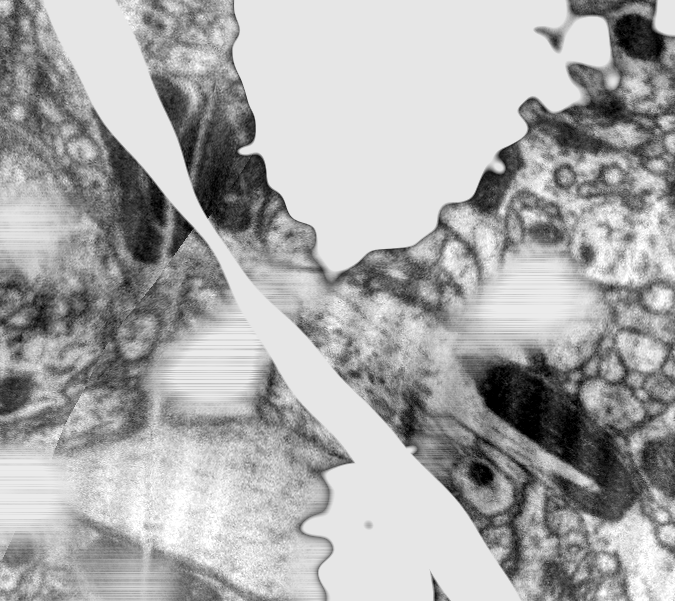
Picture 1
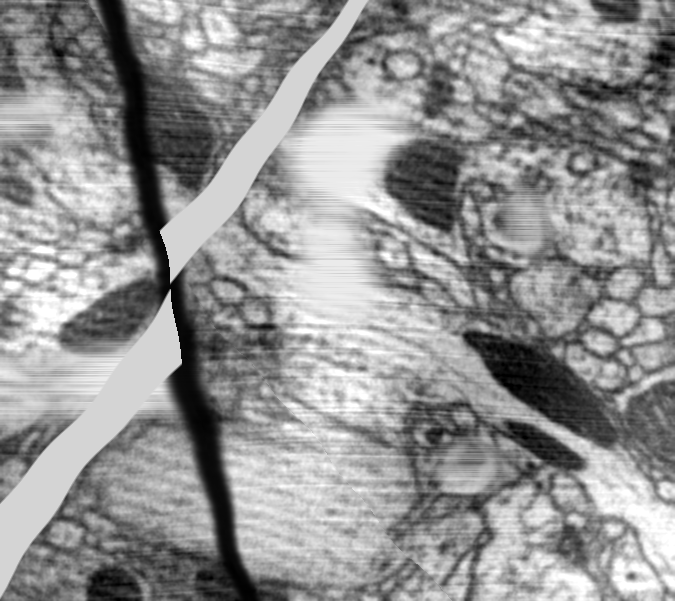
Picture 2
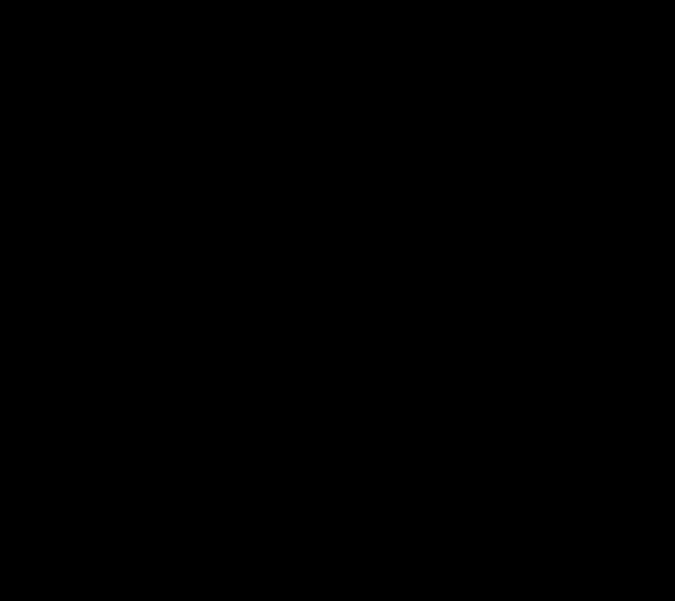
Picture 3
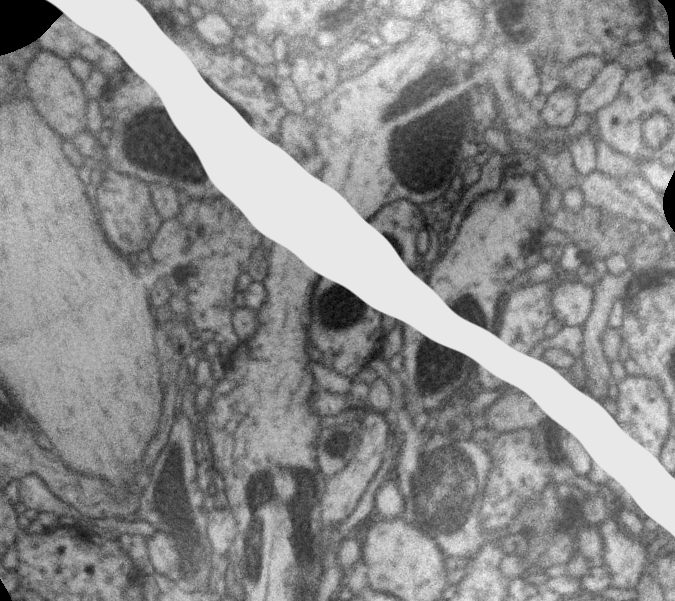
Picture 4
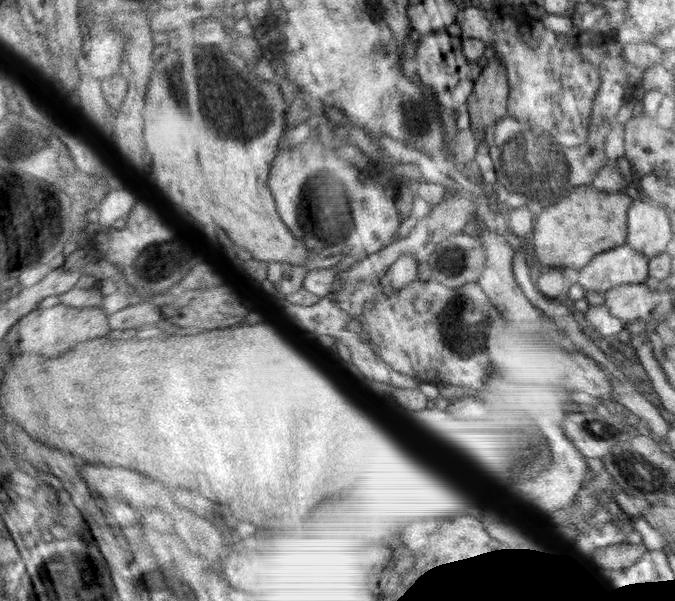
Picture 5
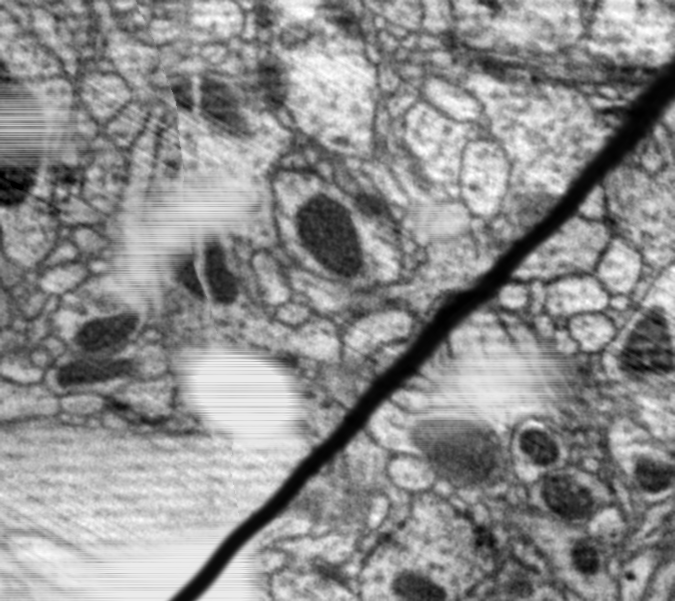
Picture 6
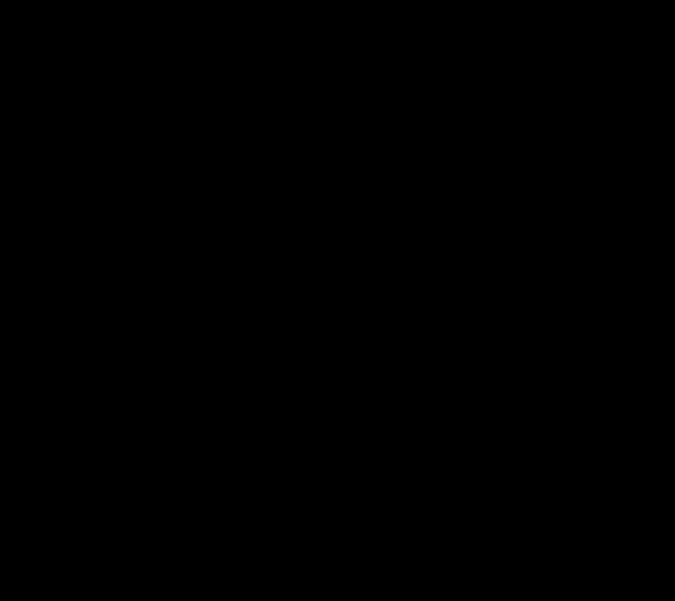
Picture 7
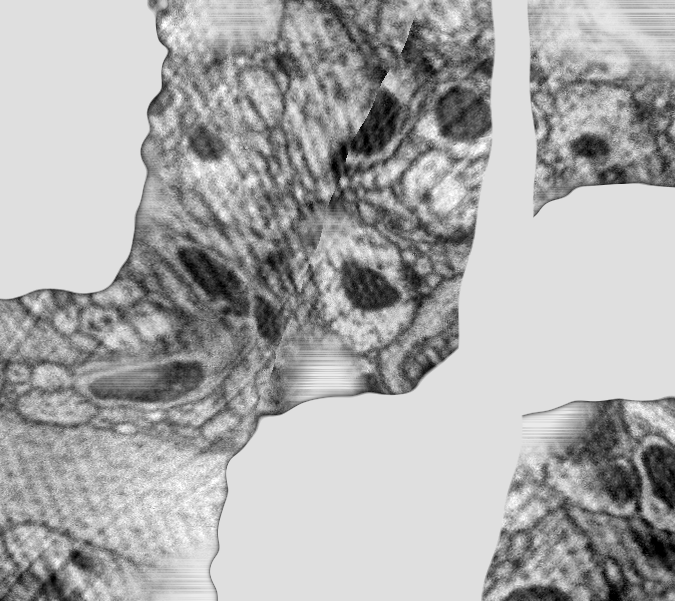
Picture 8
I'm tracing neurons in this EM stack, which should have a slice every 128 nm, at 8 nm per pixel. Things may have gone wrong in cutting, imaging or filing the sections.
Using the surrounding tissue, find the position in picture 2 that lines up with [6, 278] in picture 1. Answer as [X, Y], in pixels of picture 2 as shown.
[77, 223]

